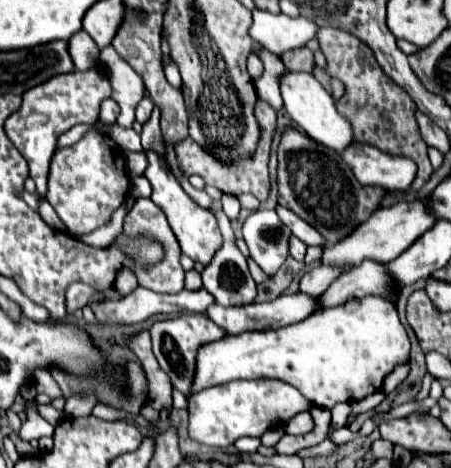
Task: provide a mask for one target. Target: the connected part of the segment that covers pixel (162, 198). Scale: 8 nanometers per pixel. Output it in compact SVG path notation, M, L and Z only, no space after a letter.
M146 150L146 158L148 158L148 168L146 168L144 176L148 178L148 182L152 186L152 196L150 196L152 202L158 204L166 212L166 218L168 218L168 222L170 222L170 226L172 226L178 242L180 242L182 252L186 256L190 256L194 262L208 264L210 258L214 256L214 250L218 250L218 246L222 246L222 236L220 236L220 230L218 230L214 210L198 206L184 192L184 188L180 186L180 182L172 174L172 168L170 168L170 164L166 160L166 152L158 154L154 150Z

